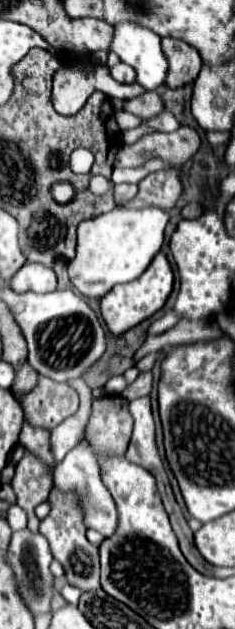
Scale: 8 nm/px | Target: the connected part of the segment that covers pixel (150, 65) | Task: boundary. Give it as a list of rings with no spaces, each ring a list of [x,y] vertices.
[[[119,22],[113,26],[111,52],[115,52],[121,62],[129,64],[137,72],[137,82],[145,90],[157,90],[165,82],[167,62],[161,50],[161,38],[135,22]]]

